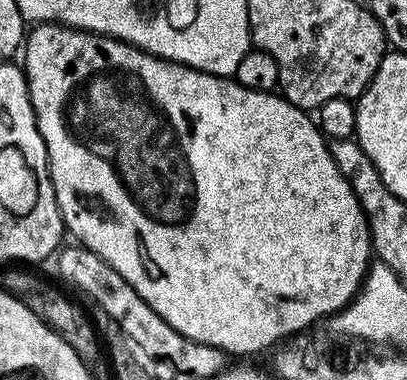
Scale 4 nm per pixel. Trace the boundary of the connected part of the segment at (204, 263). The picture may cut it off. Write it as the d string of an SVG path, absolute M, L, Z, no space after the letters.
M55 23L33 24L27 30L26 40L22 45L23 55L22 68L24 78L28 80L28 94L34 107L38 131L46 143L48 174L52 176L52 186L56 192L56 202L64 220L65 230L71 236L73 233L80 240L77 242L83 248L98 254L107 265L114 267L114 271L118 271L118 275L122 275L122 279L126 279L126 283L130 283L130 287L134 287L134 291L138 291L138 295L142 295L145 303L158 315L162 315L162 319L166 319L166 323L170 323L170 327L174 327L174 331L178 331L198 343L206 343L210 347L218 347L228 355L232 355L232 353L256 353L259 349L269 348L268 350L271 350L277 343L283 342L285 339L304 331L307 325L314 324L319 317L325 317L325 319L331 318L339 313L356 296L356 292L360 290L360 285L364 281L364 275L370 268L368 256L371 258L374 253L372 237L368 234L368 221L364 218L364 212L354 195L354 191L350 187L350 183L346 183L342 171L338 171L338 167L328 150L328 141L324 134L320 132L317 122L313 118L311 121L308 118L311 116L305 110L300 109L297 105L290 104L289 101L284 100L283 96L277 95L275 92L250 91L246 87L239 85L232 77L219 77L213 73L198 71L189 65L179 65L176 61L166 61L162 57L155 57L153 53L143 53L141 49L135 49L128 42L119 41L117 37L106 37L102 33L88 33L85 29L72 29L69 25L58 25Z

